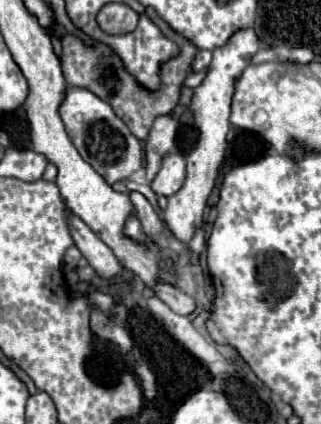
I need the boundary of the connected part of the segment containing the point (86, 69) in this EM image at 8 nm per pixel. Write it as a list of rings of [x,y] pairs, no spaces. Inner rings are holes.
[[[155,19],[155,23],[159,25],[163,37],[171,39],[177,43],[179,47],[179,55],[171,57],[169,61],[165,61],[161,65],[159,77],[161,77],[161,85],[159,89],[151,91],[145,89],[143,85],[137,83],[137,79],[133,75],[127,73],[123,61],[119,59],[119,55],[105,43],[95,41],[93,45],[87,45],[81,37],[71,35],[67,31],[61,33],[61,69],[63,69],[63,77],[67,81],[67,85],[75,85],[75,87],[83,87],[91,93],[95,93],[99,99],[107,101],[111,105],[111,109],[115,111],[115,115],[131,129],[131,133],[137,139],[145,139],[149,129],[151,129],[151,121],[165,111],[173,111],[173,107],[179,103],[179,89],[183,87],[183,79],[189,75],[187,73],[187,65],[191,65],[191,57],[195,57],[197,49],[195,45],[191,45],[191,41],[187,41],[185,37],[179,37],[179,33],[175,33],[163,19]]]

